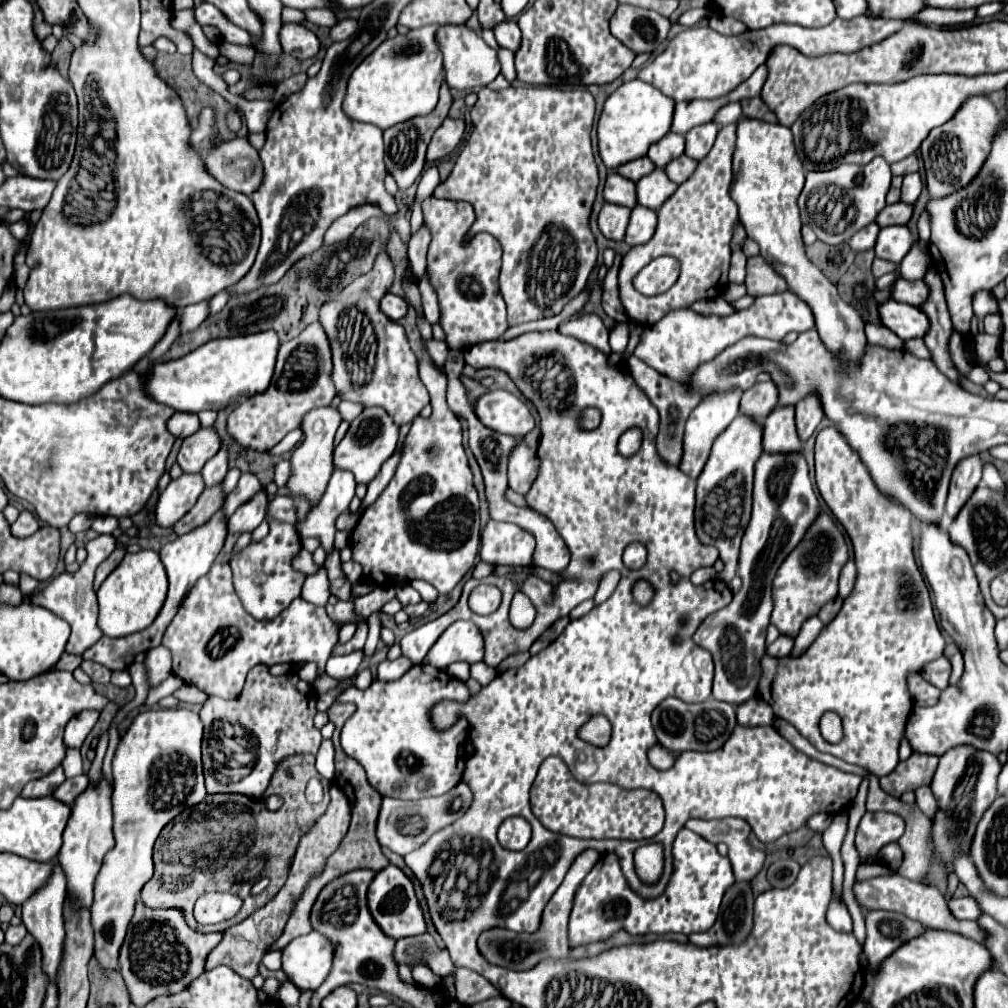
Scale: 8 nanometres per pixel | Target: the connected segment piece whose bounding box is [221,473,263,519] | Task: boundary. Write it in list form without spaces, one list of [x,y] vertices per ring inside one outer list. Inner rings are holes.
[[[241,473],[237,487],[227,495],[227,499],[223,503],[221,511],[223,511],[225,519],[229,519],[237,507],[245,505],[251,497],[255,497],[255,493],[261,493],[261,491],[263,491],[263,485],[257,481],[257,477],[253,473]]]

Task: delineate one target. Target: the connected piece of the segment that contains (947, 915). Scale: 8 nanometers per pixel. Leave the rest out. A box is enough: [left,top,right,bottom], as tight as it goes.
[855,875,989,943]

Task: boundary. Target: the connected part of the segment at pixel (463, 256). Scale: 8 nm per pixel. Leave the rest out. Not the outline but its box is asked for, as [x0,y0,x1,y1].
[423,197,507,349]

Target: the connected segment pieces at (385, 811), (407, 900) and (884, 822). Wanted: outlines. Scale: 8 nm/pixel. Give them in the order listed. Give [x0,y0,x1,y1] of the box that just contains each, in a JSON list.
[[377,783,473,855],[367,865,427,939],[855,811,905,859]]

